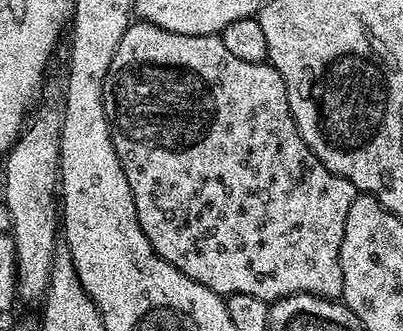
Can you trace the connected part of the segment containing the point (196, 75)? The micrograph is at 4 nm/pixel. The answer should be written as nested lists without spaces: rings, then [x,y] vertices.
[[[144,21],[130,22],[129,28],[123,33],[123,41],[119,41],[119,49],[115,49],[115,57],[111,57],[111,69],[107,69],[107,77],[103,81],[103,109],[107,113],[107,121],[111,129],[111,141],[115,145],[115,153],[119,157],[119,165],[123,165],[123,173],[127,177],[127,185],[131,185],[131,197],[135,197],[135,213],[139,217],[139,225],[143,233],[147,233],[147,241],[179,273],[199,281],[199,285],[207,285],[215,294],[222,297],[247,293],[251,297],[259,297],[266,301],[274,299],[283,299],[287,295],[319,295],[322,299],[331,299],[334,301],[341,299],[341,290],[343,289],[343,269],[341,268],[341,246],[343,245],[343,225],[347,225],[347,209],[351,209],[353,200],[357,198],[359,192],[356,187],[351,185],[343,177],[339,177],[333,171],[327,168],[311,153],[311,149],[303,141],[303,137],[297,131],[297,126],[293,120],[293,114],[287,101],[287,89],[283,85],[283,77],[274,69],[272,63],[252,63],[251,61],[239,61],[239,57],[227,53],[227,48],[223,45],[220,34],[215,35],[173,35],[167,29],[159,29],[154,23]]]

